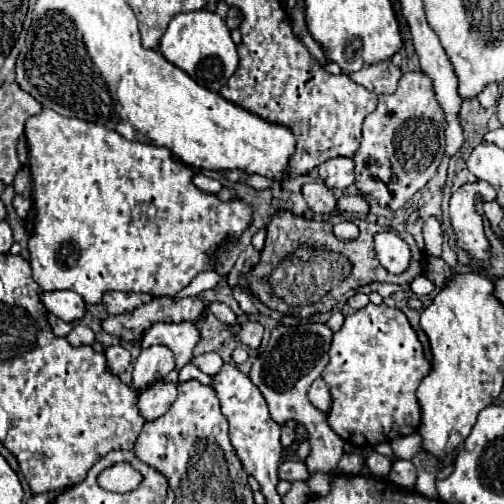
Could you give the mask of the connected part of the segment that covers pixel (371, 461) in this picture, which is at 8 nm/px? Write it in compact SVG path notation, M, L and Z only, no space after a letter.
M371 453L365 461L365 465L371 469L371 473L375 475L387 475L389 473L389 467L391 467L391 461L379 453Z

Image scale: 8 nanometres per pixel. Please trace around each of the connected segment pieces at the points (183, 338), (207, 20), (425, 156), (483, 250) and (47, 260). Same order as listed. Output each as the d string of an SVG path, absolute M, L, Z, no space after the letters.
M155 323L151 325L143 337L141 337L141 347L147 349L151 345L167 345L171 351L175 351L176 366L167 377L166 381L178 382L178 372L191 359L193 347L199 341L199 329L193 323Z
M207 9L175 15L165 35L161 37L159 51L167 61L183 69L193 81L197 81L201 87L207 87L211 91L219 91L223 83L227 83L227 79L235 73L239 63L237 47L231 39L229 27L225 25L225 19Z
M423 71L405 73L399 79L395 93L381 95L377 109L371 115L367 115L367 119L365 119L361 147L353 157L357 189L365 195L367 193L373 195L381 205L387 205L391 209L403 207L409 197L413 197L419 189L423 189L427 185L429 179L433 179L437 175L439 163L445 157L445 151L443 151L445 129L447 129L447 117L435 97L431 77Z
M477 181L471 185L459 187L451 197L451 223L457 233L457 243L477 257L479 263L487 263L489 259L489 243L483 235L483 219L475 213L473 199L481 195L485 201L495 199L495 189L487 181Z
M43 109L39 115L33 115L25 123L25 139L29 149L29 171L33 179L33 209L35 209L35 229L29 237L29 263L33 269L33 279L41 285L43 291L55 291L55 289L69 289L83 297L87 305L99 305L103 301L103 295L107 291L141 291L149 293L151 297L175 297L183 287L187 287L201 271L215 269L215 253L221 249L229 239L239 241L243 231L253 221L253 209L251 205L233 199L233 201L221 201L215 195L207 195L199 191L193 185L193 169L181 163L167 151L167 147L157 147L149 143L139 141L127 141L117 131L111 131L103 125L95 125L83 119L75 117L63 117L51 109Z

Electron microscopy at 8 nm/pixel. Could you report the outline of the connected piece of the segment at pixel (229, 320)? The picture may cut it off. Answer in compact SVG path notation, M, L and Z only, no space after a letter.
M215 301L215 303L209 305L209 311L211 311L221 323L225 323L227 327L235 327L235 325L237 325L237 317L235 317L235 313L233 313L225 303Z

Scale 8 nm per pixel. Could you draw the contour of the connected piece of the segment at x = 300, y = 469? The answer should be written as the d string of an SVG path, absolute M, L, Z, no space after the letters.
M283 461L281 467L279 467L279 479L285 479L285 481L305 481L309 479L309 473L307 473L307 467L303 461Z

